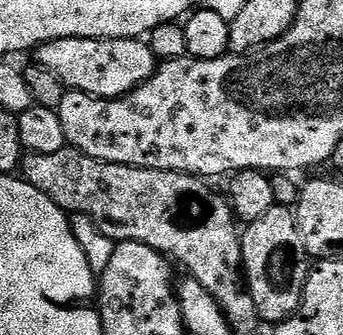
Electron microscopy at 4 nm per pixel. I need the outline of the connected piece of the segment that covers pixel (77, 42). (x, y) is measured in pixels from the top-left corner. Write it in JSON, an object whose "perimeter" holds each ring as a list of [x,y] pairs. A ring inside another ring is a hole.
{"perimeter":[[[136,37],[55,39],[37,46],[35,56],[36,64],[47,67],[51,75],[65,84],[66,90],[89,93],[93,97],[121,97],[130,93],[142,85],[159,64],[148,44]]]}

